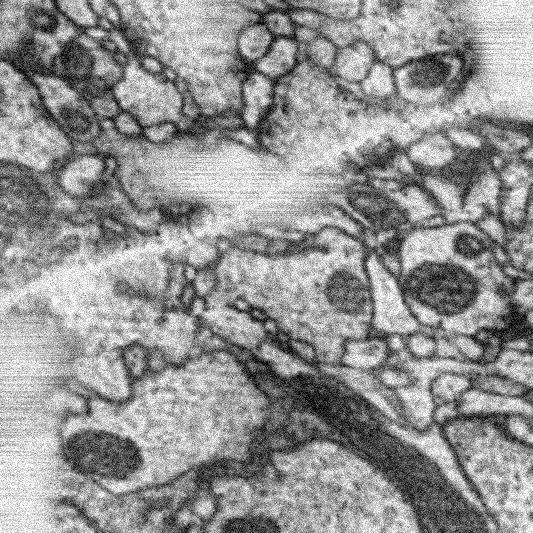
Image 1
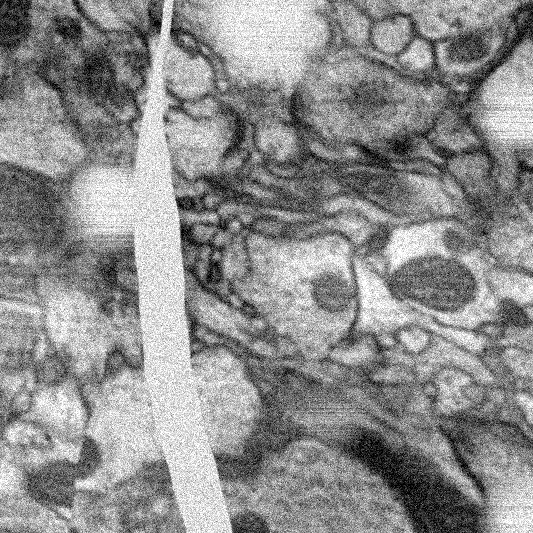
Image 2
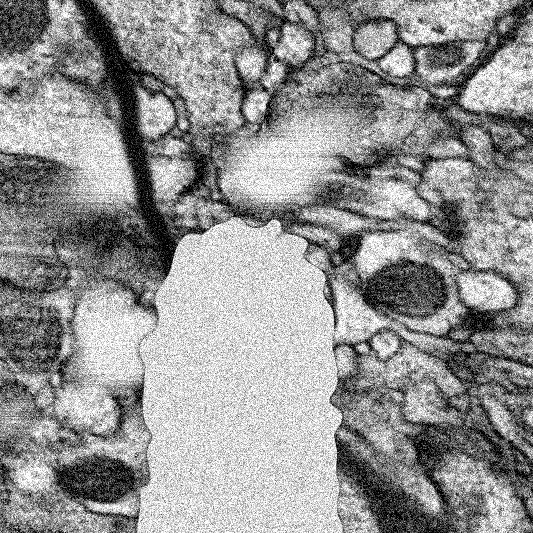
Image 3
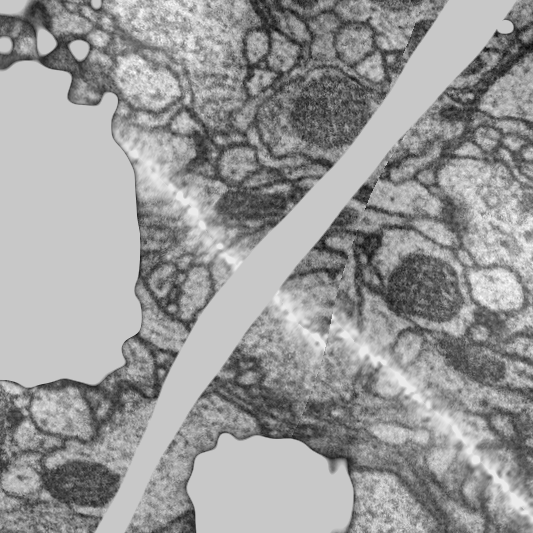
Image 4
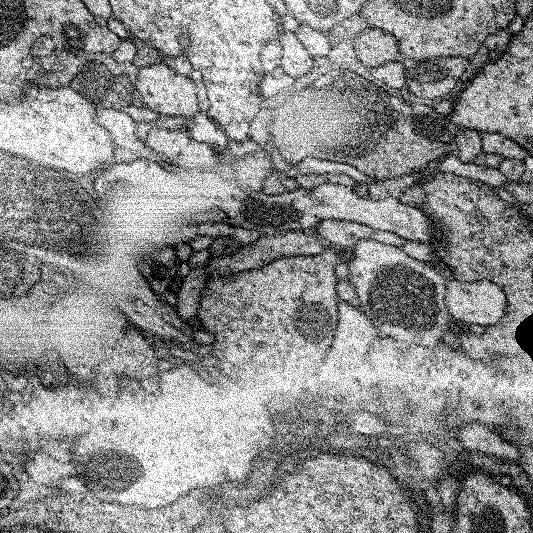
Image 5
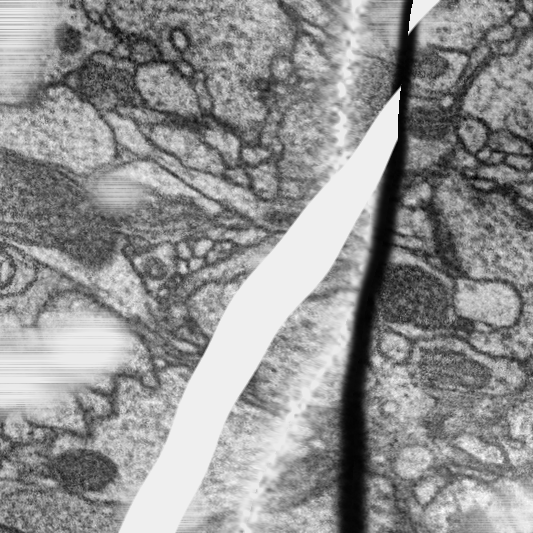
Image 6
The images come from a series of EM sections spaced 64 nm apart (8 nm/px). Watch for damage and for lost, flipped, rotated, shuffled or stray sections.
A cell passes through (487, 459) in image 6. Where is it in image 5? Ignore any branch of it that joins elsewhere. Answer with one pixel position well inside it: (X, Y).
(474, 437)

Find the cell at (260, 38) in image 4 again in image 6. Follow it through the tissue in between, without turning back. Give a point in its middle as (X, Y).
(283, 65)

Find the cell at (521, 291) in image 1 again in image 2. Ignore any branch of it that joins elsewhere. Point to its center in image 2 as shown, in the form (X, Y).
(515, 287)

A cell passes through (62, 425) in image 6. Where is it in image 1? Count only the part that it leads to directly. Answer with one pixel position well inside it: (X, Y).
(104, 372)

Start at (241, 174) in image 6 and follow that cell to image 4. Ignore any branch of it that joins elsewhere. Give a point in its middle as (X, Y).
(203, 167)

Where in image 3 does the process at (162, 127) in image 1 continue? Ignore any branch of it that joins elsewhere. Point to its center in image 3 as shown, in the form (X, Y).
(173, 147)

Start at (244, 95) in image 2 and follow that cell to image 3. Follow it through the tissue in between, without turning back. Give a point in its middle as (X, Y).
(203, 148)

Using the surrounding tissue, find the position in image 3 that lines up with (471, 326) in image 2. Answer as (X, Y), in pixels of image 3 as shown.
(439, 332)

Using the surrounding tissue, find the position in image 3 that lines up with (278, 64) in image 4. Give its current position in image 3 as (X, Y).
(288, 59)

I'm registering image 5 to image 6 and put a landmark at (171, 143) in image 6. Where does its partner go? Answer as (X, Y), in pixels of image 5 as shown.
(170, 144)

